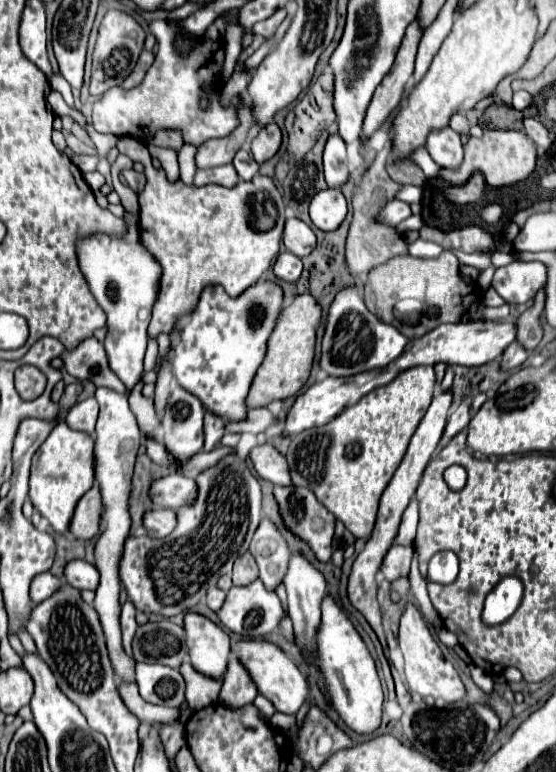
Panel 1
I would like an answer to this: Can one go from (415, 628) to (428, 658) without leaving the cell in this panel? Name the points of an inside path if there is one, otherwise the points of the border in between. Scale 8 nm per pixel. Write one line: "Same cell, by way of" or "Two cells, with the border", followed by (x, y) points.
Same cell, by way of (425, 661)

